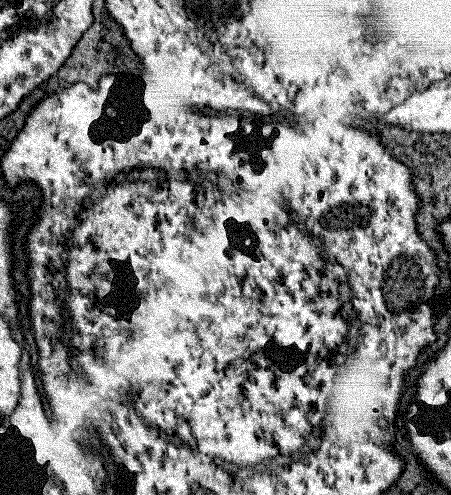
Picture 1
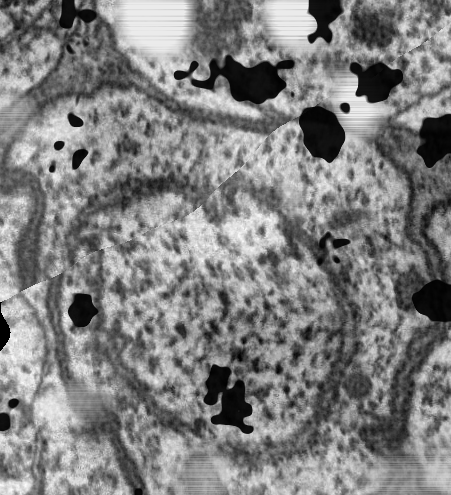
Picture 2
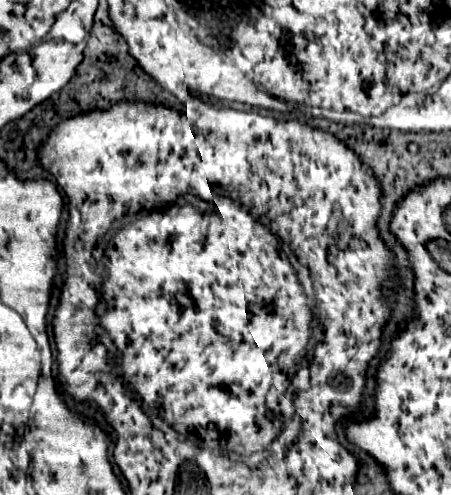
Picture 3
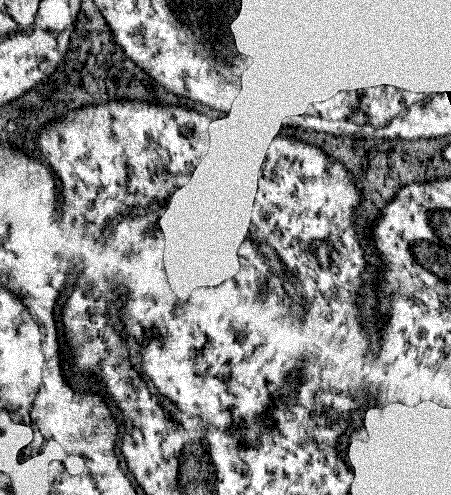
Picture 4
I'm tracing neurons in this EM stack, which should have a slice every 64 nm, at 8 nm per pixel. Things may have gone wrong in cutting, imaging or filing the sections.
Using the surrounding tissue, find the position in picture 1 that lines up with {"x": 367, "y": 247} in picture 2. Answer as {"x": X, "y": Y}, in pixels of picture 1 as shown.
{"x": 359, "y": 247}

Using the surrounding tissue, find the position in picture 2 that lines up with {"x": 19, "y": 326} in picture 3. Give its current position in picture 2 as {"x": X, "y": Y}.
{"x": 29, "y": 308}

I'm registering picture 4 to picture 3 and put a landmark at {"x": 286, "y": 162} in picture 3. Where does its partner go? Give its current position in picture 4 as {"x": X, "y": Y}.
{"x": 283, "y": 170}

